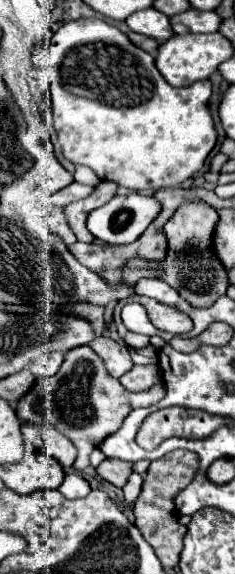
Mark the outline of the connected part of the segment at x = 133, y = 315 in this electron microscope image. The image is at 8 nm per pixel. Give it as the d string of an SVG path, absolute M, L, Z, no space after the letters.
M130 302L130 304L126 304L126 306L122 308L122 322L124 322L124 326L126 326L128 330L138 332L138 334L148 334L148 336L160 336L160 338L166 340L166 344L168 344L168 340L174 338L172 334L158 330L158 328L150 322L150 318L148 318L148 314L146 314L146 308L144 308L142 304L138 304L138 302Z

